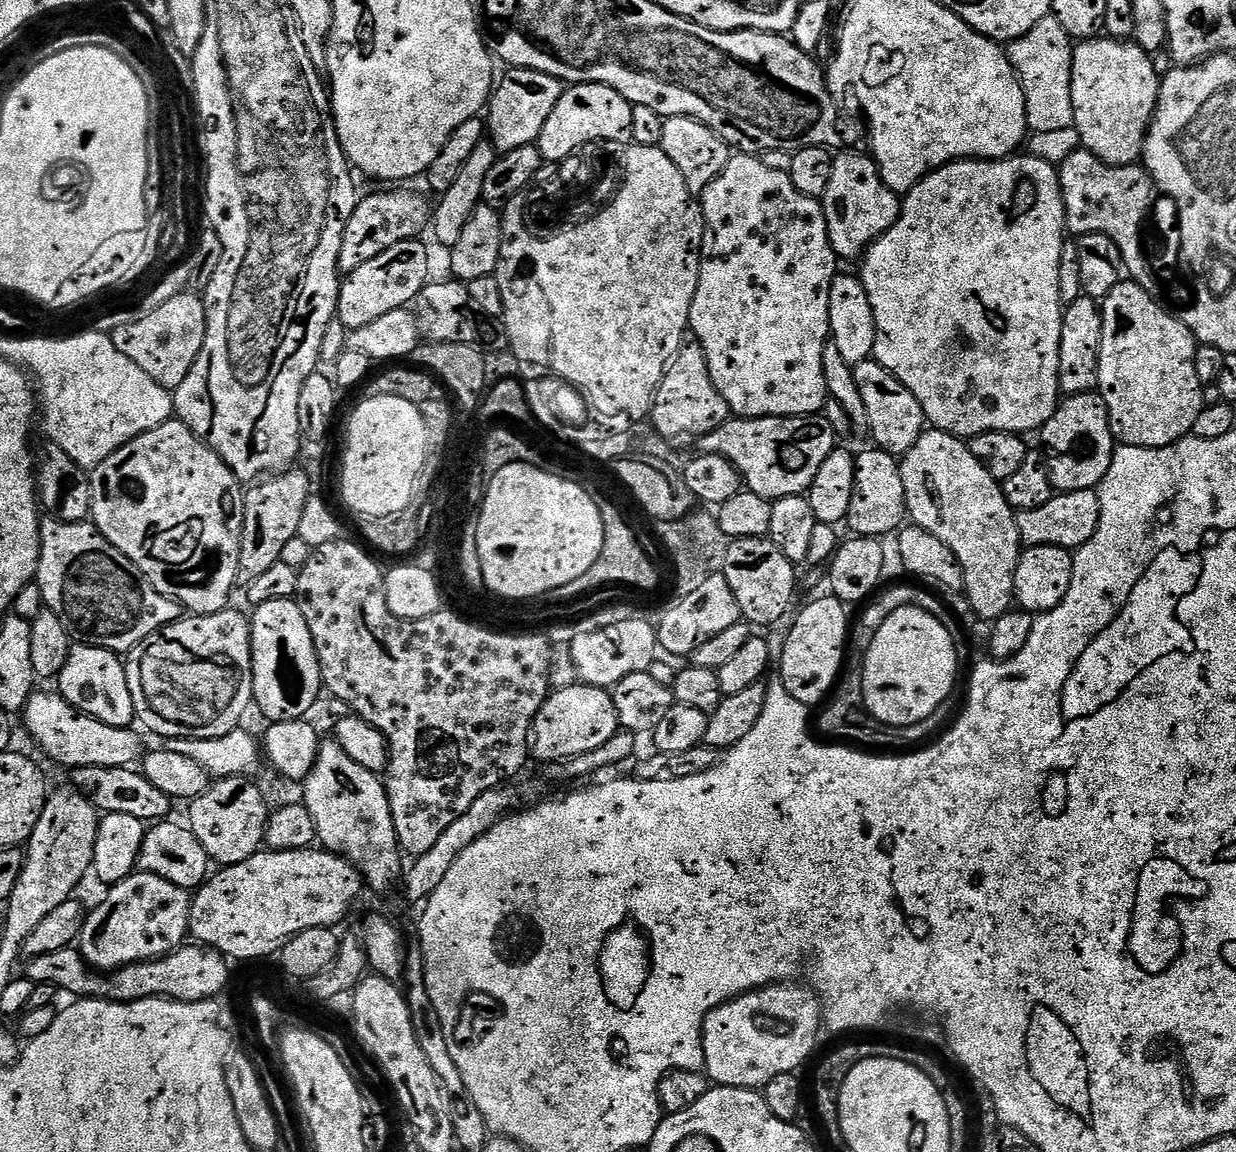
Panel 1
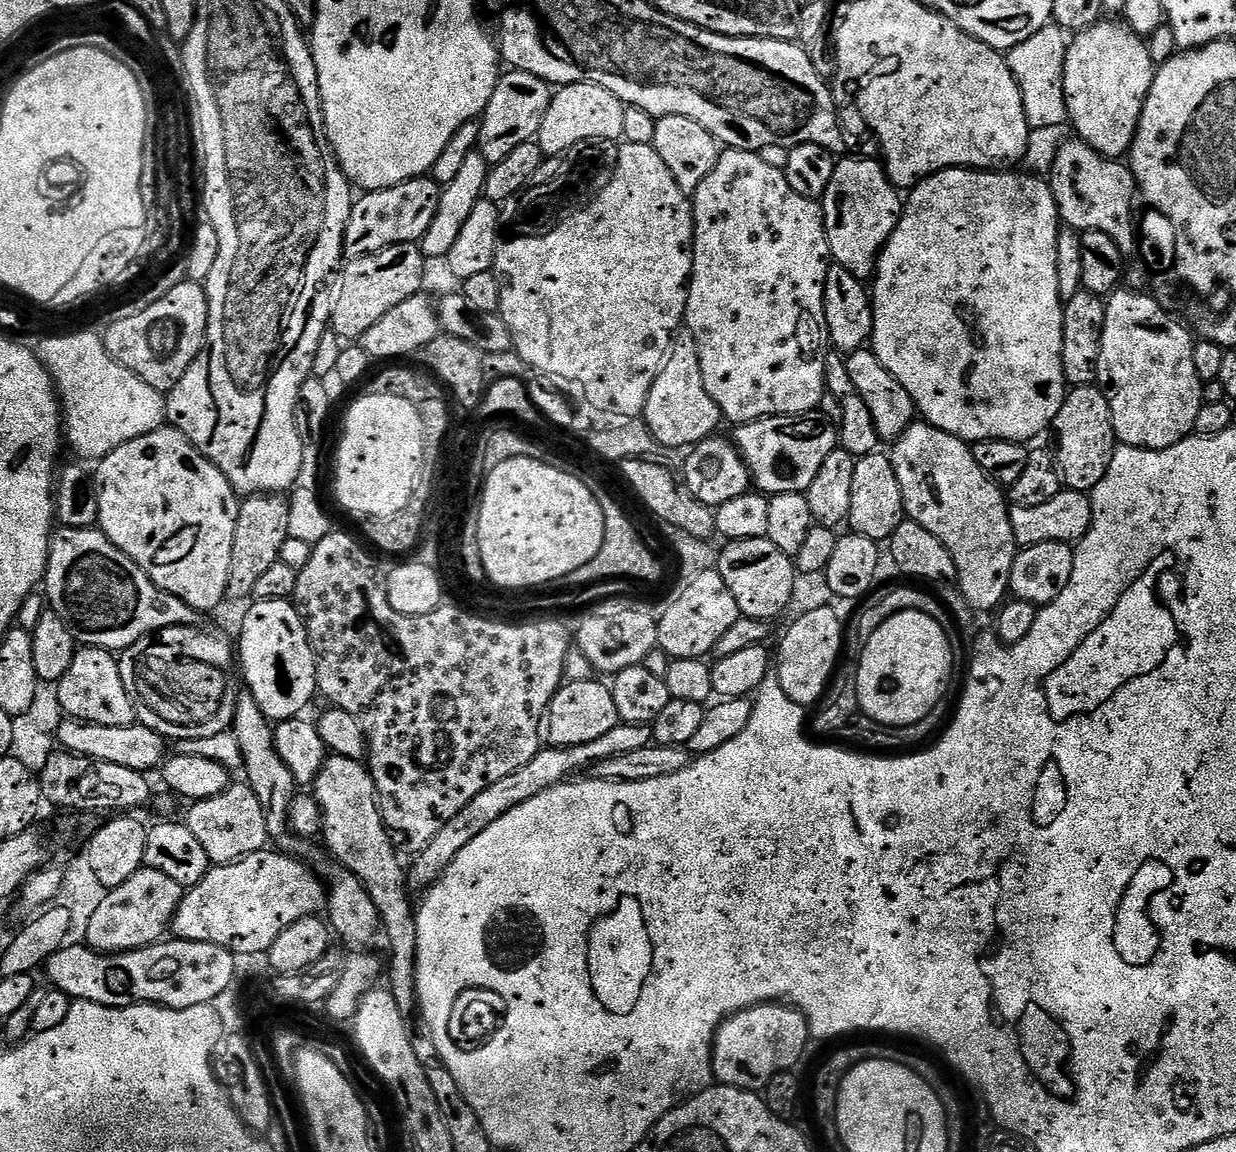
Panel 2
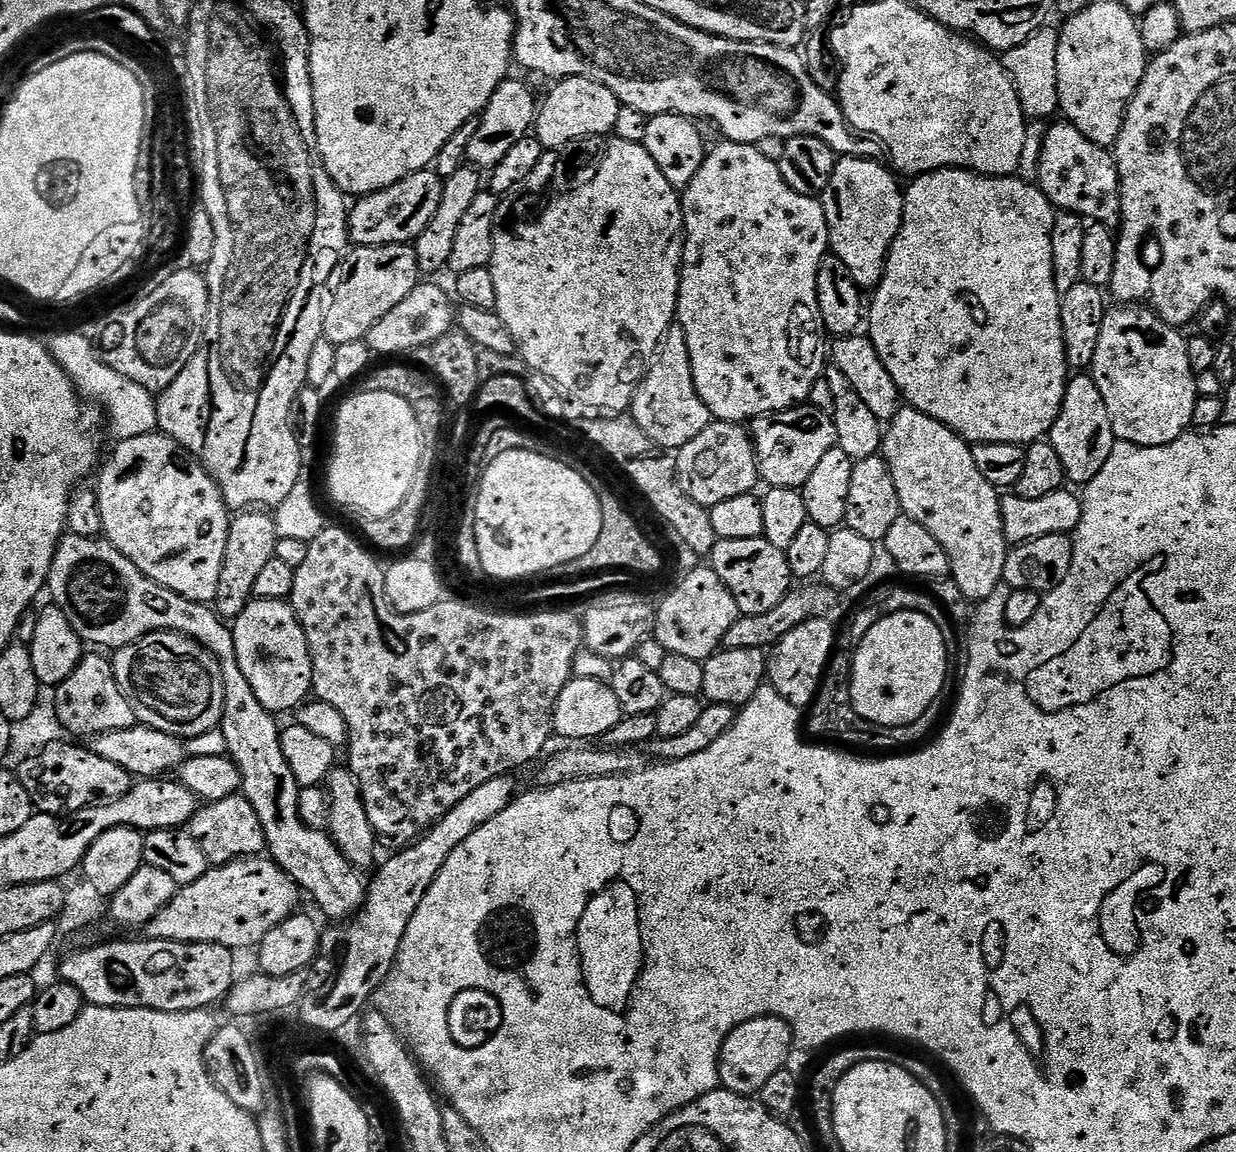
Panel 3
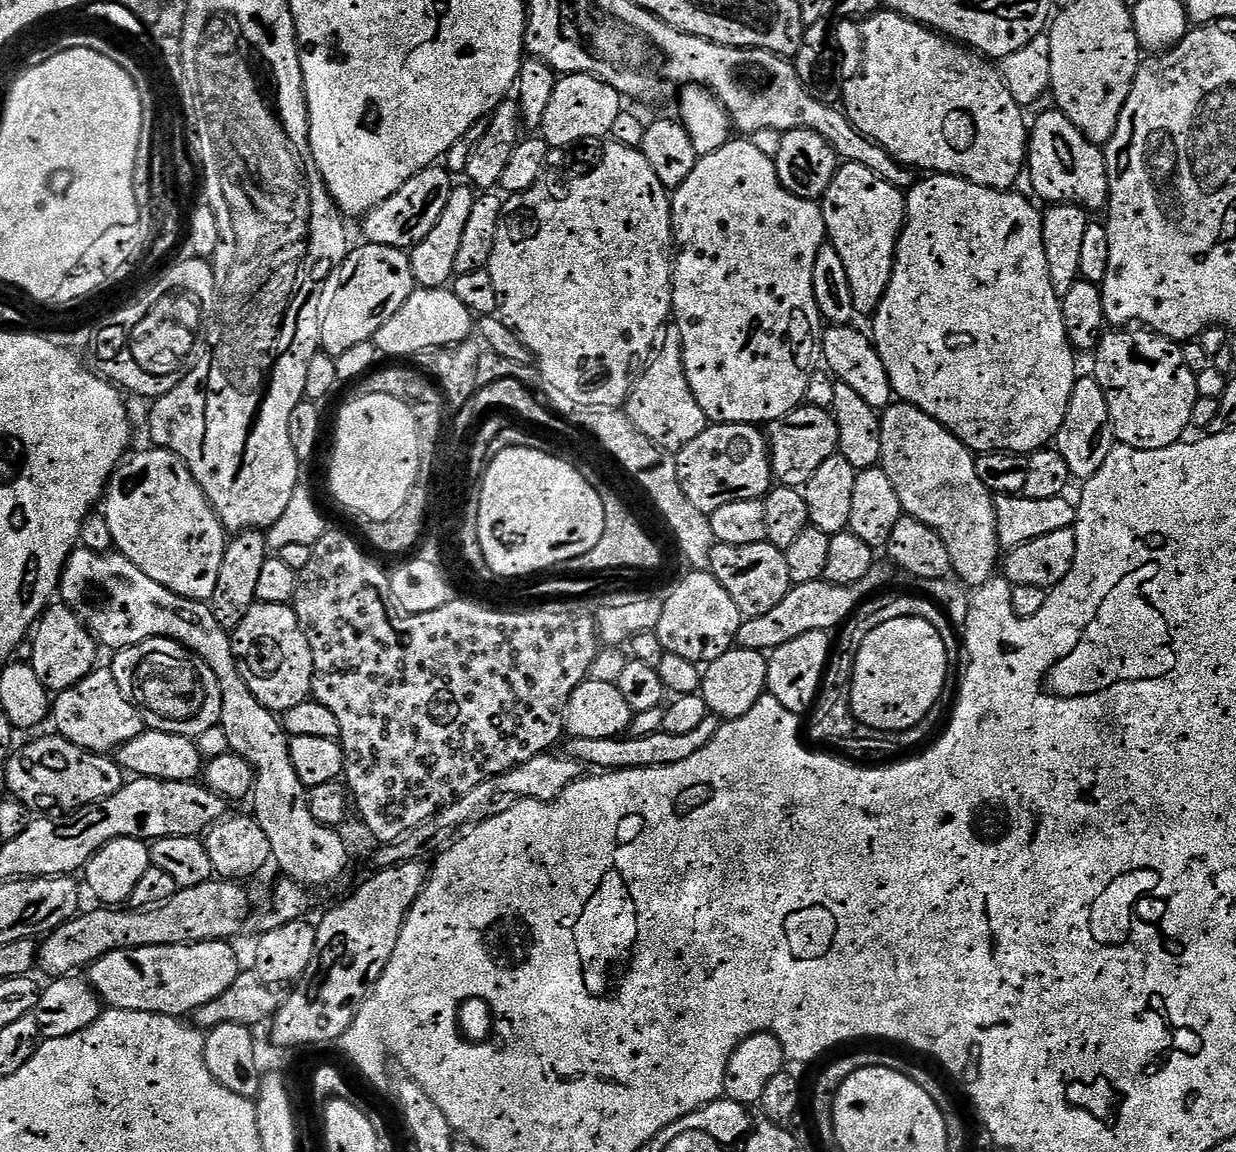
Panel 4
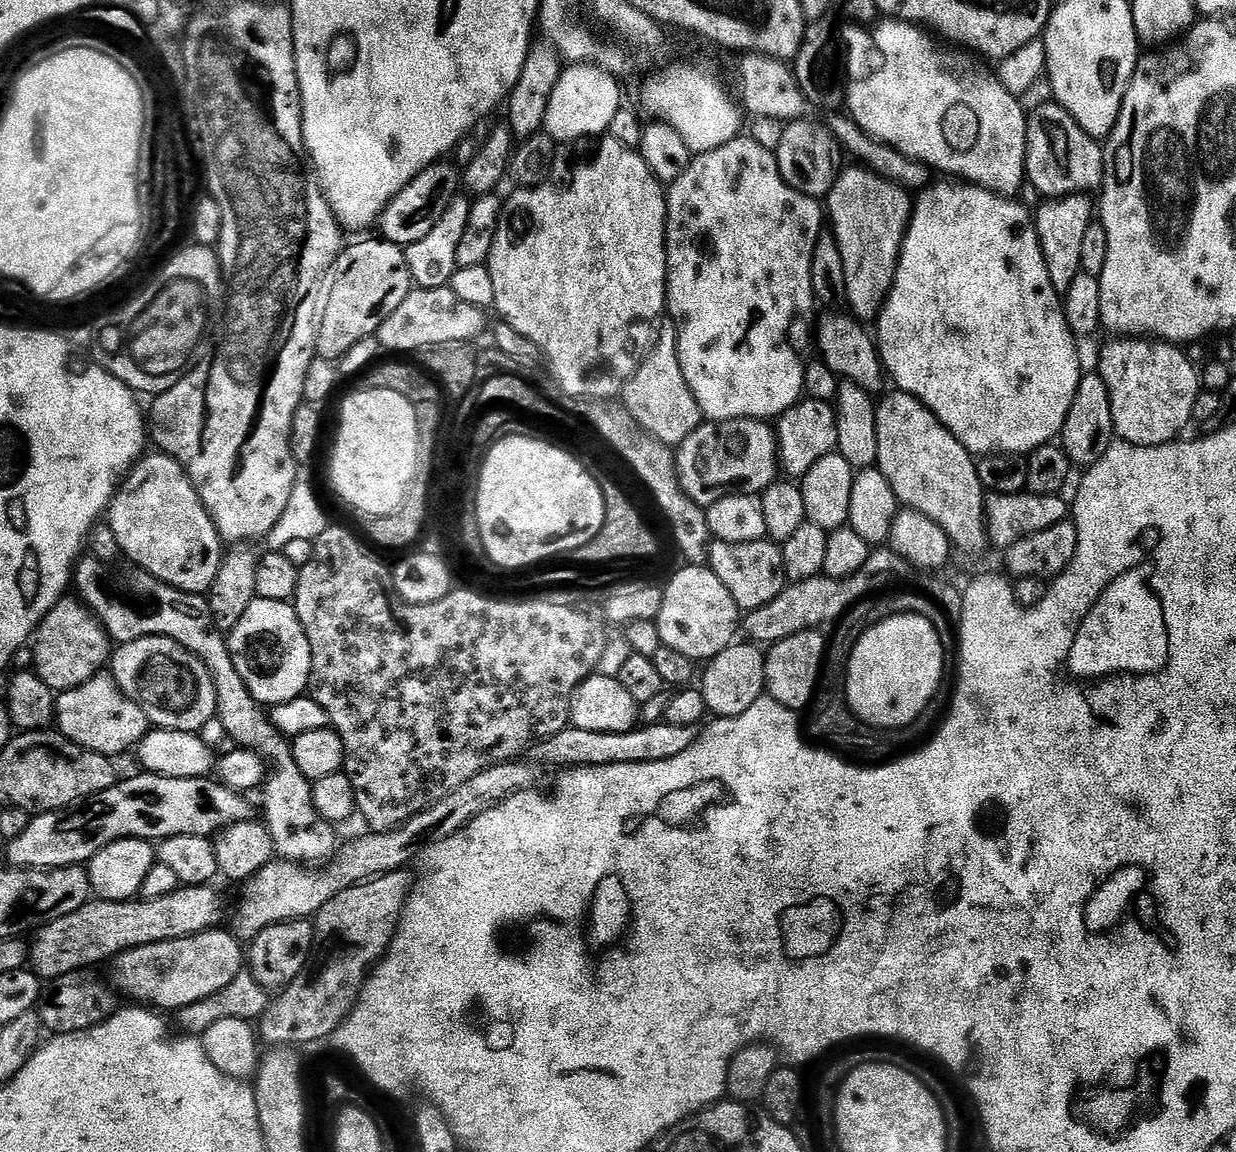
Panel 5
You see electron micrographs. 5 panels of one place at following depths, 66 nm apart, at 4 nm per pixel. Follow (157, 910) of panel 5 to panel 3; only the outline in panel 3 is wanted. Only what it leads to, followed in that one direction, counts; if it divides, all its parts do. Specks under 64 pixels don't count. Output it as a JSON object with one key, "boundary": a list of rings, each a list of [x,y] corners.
{"boundary":[[[267,855],[250,856],[243,860],[231,860],[229,864],[209,867],[198,882],[183,885],[169,904],[146,926],[146,936],[150,940],[169,940],[183,944],[217,944],[233,950],[255,949],[286,918],[290,918],[299,908],[302,889],[276,865]]]}

